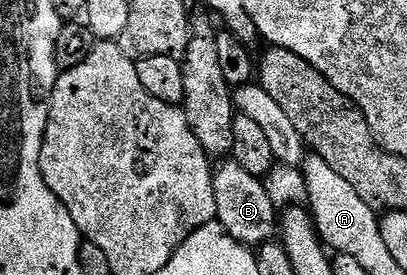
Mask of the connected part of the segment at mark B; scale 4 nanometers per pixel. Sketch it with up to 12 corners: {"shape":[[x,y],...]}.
{"shape":[[232,159],[213,174],[217,220],[243,245],[270,244],[279,211]]}

